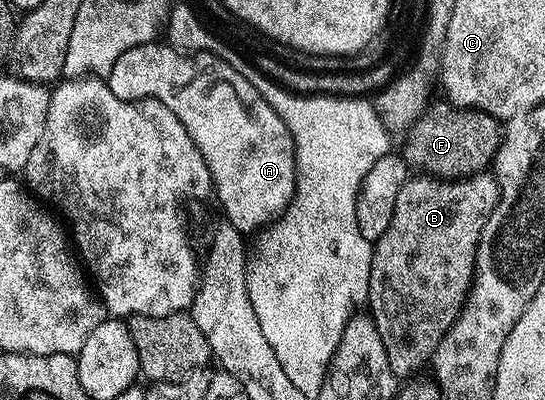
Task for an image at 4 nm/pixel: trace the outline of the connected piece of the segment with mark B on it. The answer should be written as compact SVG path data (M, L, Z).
M490 171L453 179L410 175L404 187L400 187L396 207L392 207L392 223L388 223L388 231L373 242L372 271L365 300L365 304L370 305L368 315L374 320L376 331L380 331L384 351L388 351L388 363L400 379L413 378L417 369L431 364L436 347L440 347L452 323L462 314L470 284L474 281L478 240L499 195L498 181Z

